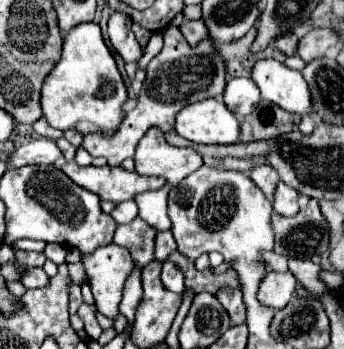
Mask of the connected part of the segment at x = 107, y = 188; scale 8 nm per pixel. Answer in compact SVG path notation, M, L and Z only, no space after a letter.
M65 162L61 170L81 188L97 194L101 200L111 200L115 204L133 200L135 194L145 190L157 190L165 184L163 178L139 176L137 172L127 172L119 166L97 168L97 166L77 166L77 162Z

